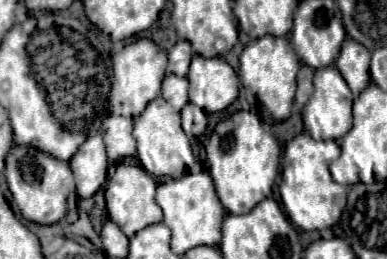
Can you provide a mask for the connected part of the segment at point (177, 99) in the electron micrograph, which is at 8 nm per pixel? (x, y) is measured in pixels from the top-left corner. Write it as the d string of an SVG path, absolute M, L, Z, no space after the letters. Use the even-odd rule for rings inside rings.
M166 75L166 77L164 77L164 83L162 83L162 97L164 97L176 111L180 111L180 109L188 103L188 79L186 79L186 77L178 79L178 75Z

